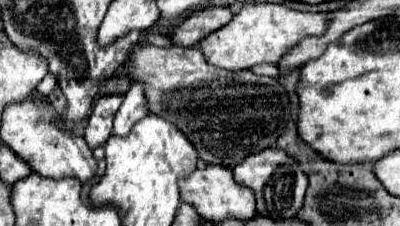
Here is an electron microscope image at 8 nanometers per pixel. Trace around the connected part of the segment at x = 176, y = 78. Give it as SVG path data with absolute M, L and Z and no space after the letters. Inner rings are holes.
M137 42L137 46L133 46L133 54L129 54L125 62L125 74L131 78L131 82L145 82L149 86L149 90L145 90L149 102L147 112L175 122L175 126L189 138L189 142L197 150L199 160L207 164L233 166L241 164L249 154L271 148L289 120L289 96L279 80L269 76L257 76L251 70L227 72L223 68L211 66L197 46L159 48L147 42Z

